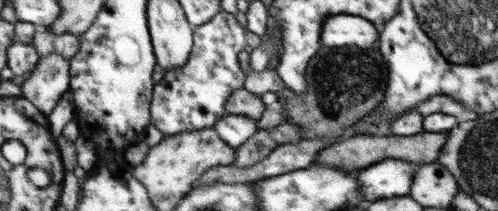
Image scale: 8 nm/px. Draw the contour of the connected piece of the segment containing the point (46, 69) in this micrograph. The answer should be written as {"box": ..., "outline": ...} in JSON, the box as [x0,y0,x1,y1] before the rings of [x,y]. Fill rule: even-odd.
{"box":[21,53,70,116],"outline":[[[59,53],[39,58],[37,69],[21,88],[23,96],[48,116],[65,91],[70,90],[70,61]]]}

